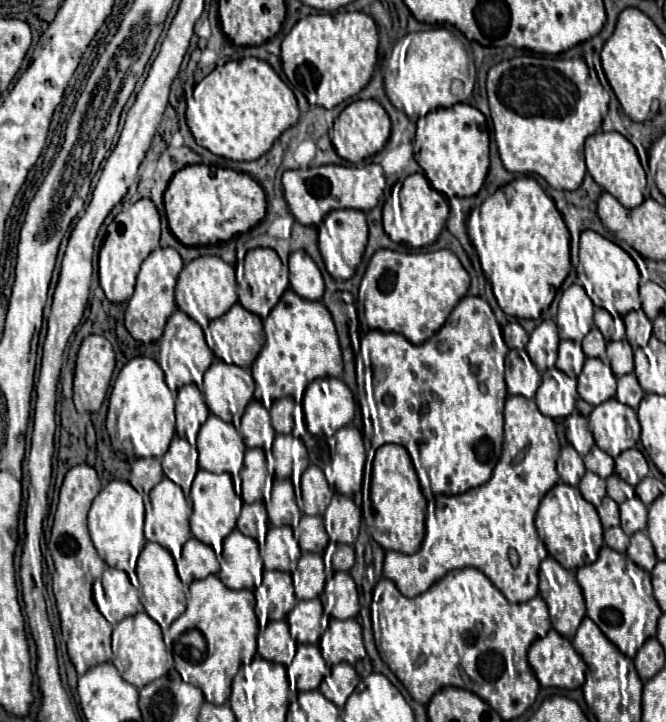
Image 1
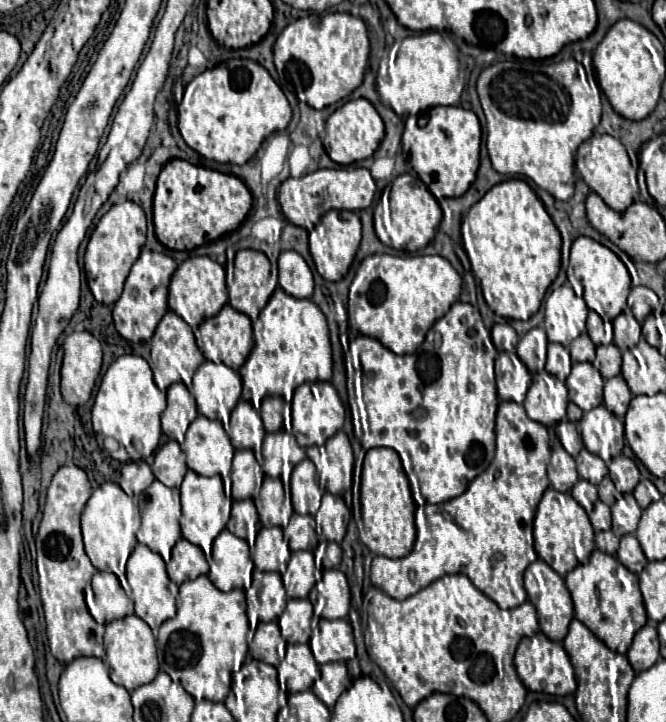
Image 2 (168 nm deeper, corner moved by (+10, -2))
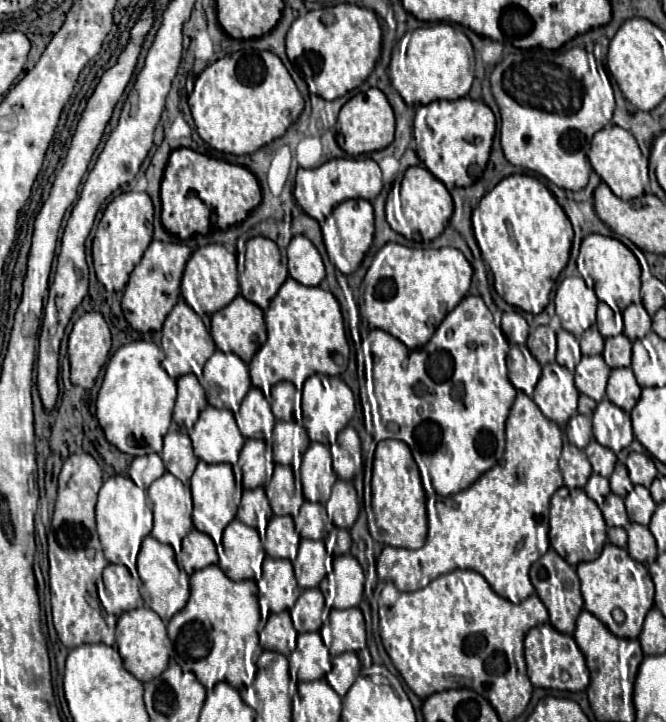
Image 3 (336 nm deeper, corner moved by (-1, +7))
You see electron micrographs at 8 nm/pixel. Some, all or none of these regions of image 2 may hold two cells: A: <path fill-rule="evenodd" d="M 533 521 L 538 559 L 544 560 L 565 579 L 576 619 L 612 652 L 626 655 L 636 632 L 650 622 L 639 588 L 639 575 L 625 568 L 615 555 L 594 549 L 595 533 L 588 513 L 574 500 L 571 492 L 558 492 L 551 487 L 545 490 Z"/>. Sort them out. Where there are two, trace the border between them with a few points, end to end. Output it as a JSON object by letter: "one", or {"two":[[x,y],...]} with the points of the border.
{"A":{"two":[[594,549],[586,562],[576,565],[564,578]]}}

